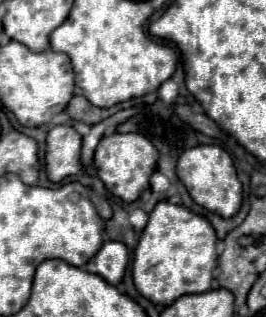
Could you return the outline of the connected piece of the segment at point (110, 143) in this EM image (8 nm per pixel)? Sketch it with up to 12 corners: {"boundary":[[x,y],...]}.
{"boundary":[[137,133],[95,149],[107,191],[133,203],[149,189],[159,153]]}

